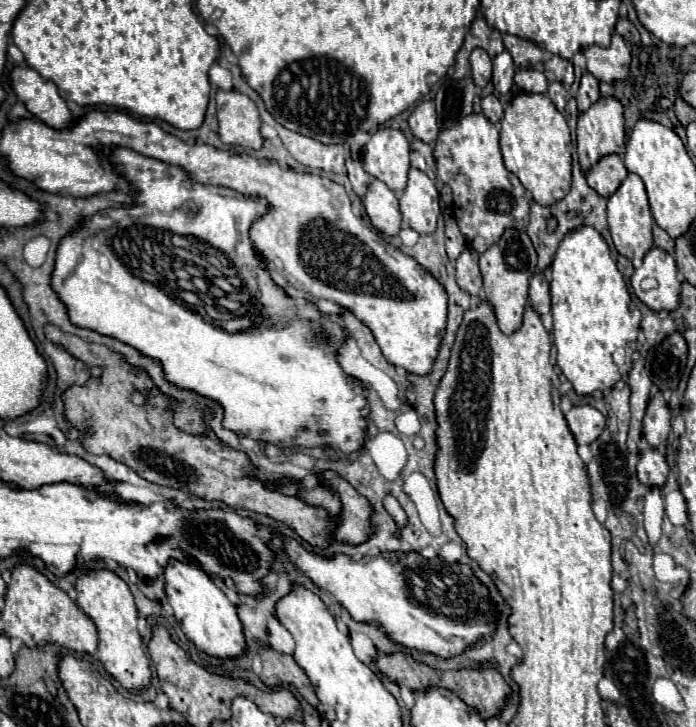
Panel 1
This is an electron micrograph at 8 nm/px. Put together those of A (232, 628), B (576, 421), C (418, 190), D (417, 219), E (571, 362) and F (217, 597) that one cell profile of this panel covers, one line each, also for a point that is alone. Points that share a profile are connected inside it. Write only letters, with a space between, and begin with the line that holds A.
A F
B
C D
E

